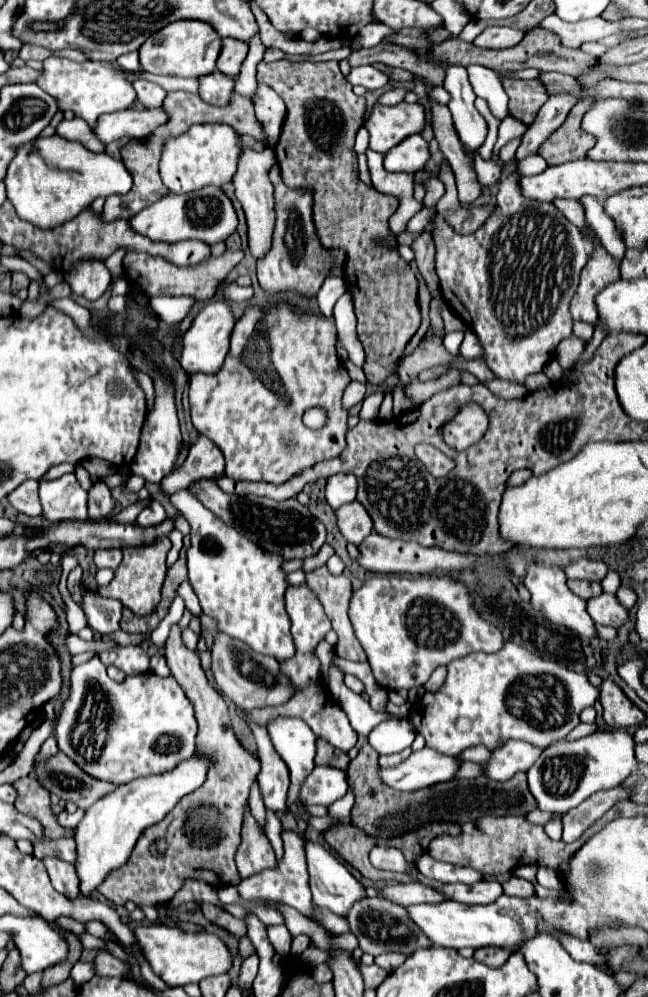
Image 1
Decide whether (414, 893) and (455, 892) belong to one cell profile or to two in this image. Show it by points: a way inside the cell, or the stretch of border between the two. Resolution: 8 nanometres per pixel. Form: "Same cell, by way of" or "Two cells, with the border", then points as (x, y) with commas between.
Two cells, with the border (418, 881), (421, 884), (431, 885), (433, 888), (436, 888), (439, 892), (441, 892), (443, 896), (448, 896), (449, 900)

